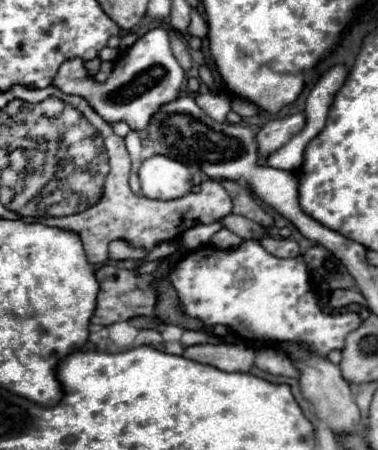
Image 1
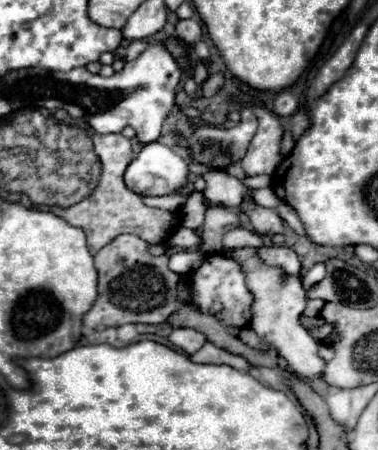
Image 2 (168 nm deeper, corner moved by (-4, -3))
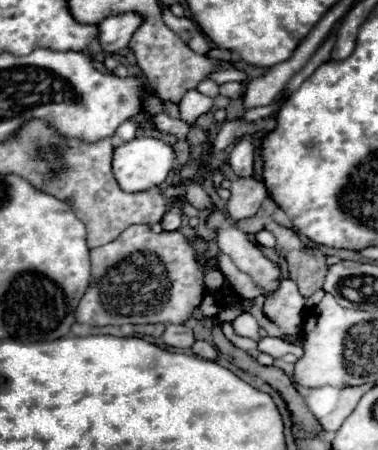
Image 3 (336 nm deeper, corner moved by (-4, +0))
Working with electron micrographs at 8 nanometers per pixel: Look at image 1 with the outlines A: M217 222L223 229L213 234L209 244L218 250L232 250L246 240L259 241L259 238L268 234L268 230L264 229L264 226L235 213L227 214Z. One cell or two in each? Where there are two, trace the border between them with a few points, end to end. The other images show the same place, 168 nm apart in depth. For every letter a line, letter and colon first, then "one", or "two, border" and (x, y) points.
A: two, border (222, 229), (233, 231), (245, 241)

